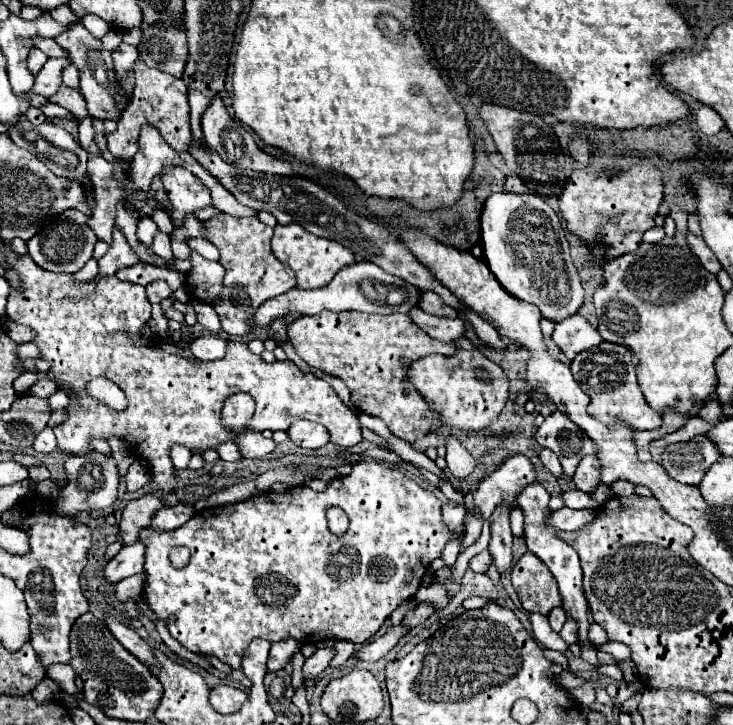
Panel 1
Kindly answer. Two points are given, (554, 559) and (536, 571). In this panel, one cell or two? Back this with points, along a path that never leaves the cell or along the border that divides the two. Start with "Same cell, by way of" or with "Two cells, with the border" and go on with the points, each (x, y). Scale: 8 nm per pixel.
Two cells, with the border (527, 551), (540, 558), (554, 575), (558, 592), (562, 597), (562, 607)

